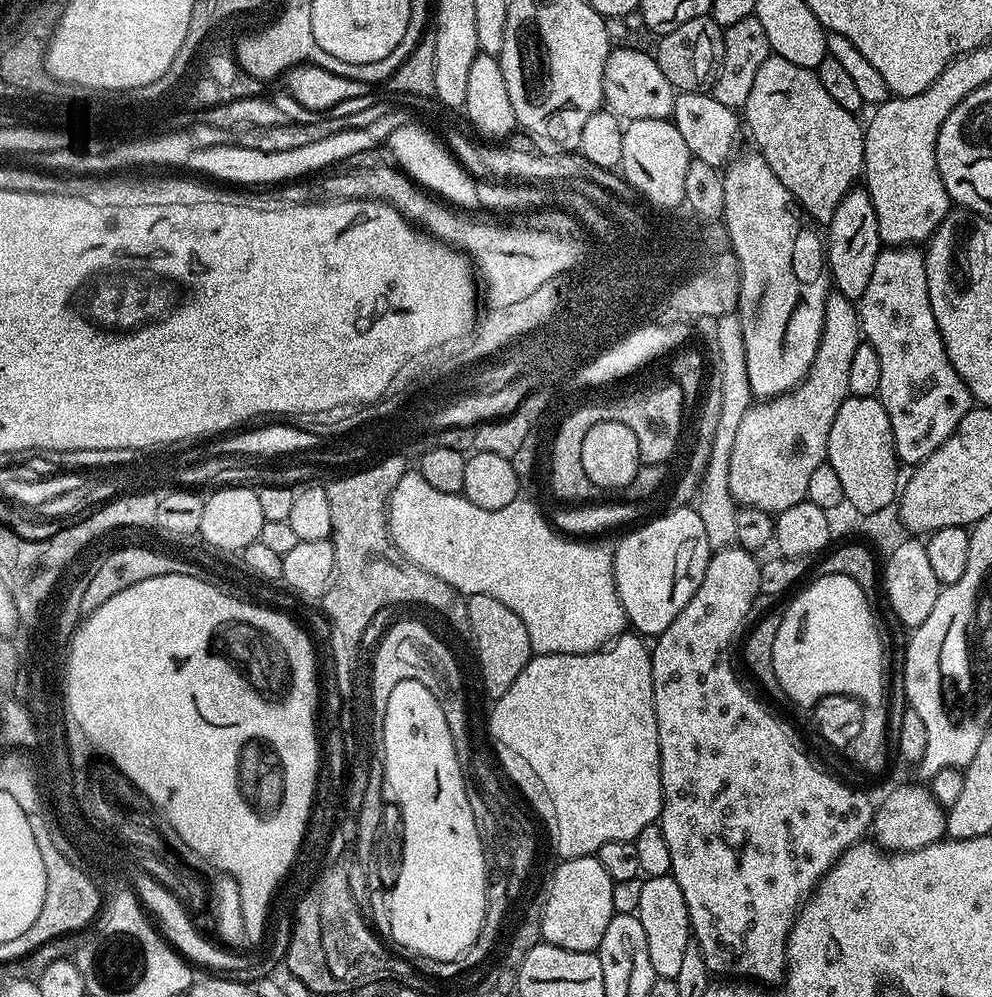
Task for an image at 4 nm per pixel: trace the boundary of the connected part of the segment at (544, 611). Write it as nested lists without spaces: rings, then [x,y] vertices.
[[[410,470],[394,486],[392,497],[388,499],[388,533],[395,539],[396,549],[404,556],[413,556],[419,564],[431,566],[432,572],[441,572],[450,586],[458,590],[465,597],[474,594],[490,594],[490,598],[498,598],[502,606],[510,606],[518,618],[526,626],[526,634],[530,634],[533,653],[545,656],[546,654],[586,654],[587,652],[599,652],[601,648],[612,643],[617,636],[621,635],[626,628],[626,617],[624,607],[616,593],[616,583],[614,582],[614,566],[612,565],[613,545],[596,544],[600,542],[589,542],[584,538],[569,538],[556,531],[552,527],[549,517],[543,516],[528,498],[518,498],[510,502],[510,506],[502,506],[502,510],[482,510],[482,506],[474,506],[461,493],[442,494],[442,490],[434,490],[426,478],[422,478],[419,471]]]

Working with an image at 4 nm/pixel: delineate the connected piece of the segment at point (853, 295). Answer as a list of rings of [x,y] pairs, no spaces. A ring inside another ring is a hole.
[[[853,187],[852,191],[842,198],[842,202],[838,202],[834,218],[826,225],[826,268],[835,291],[840,292],[847,300],[859,301],[870,283],[870,272],[874,270],[874,262],[881,247],[874,202],[863,187]]]

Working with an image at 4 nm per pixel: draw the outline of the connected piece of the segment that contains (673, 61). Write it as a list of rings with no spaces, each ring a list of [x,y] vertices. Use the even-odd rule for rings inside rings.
[[[711,15],[690,18],[668,34],[661,35],[658,42],[657,48],[654,48],[656,61],[675,91],[682,94],[701,92],[714,85],[724,53],[724,31]]]

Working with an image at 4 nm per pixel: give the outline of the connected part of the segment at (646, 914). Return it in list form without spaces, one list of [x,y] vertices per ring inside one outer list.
[[[671,874],[647,877],[642,886],[638,910],[634,915],[642,922],[642,930],[646,930],[646,947],[650,950],[650,962],[657,977],[674,980],[681,969],[686,944],[690,939],[688,907],[686,898],[682,898],[682,886],[678,886],[678,882]]]

